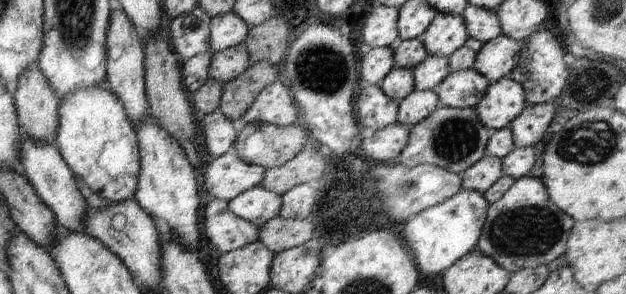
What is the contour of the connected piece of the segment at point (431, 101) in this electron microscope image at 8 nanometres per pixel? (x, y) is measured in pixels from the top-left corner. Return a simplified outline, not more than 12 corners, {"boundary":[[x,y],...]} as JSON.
{"boundary":[[414,89],[398,102],[397,122],[414,126],[439,106],[432,91]]}

